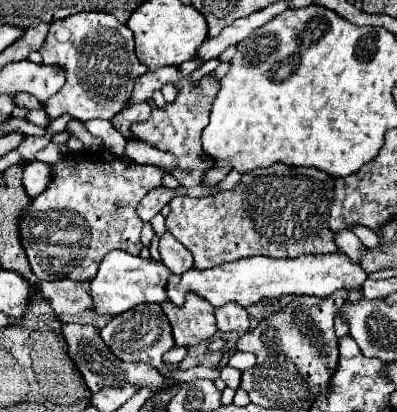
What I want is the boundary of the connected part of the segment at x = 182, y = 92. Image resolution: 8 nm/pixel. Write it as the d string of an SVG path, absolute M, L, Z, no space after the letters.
M168 65L168 67L156 69L156 71L148 71L148 73L134 79L132 97L126 101L124 109L130 107L130 105L136 105L136 103L150 103L154 91L162 89L168 83L172 83L178 89L176 99L172 103L164 105L164 107L154 107L148 121L132 123L130 133L140 141L146 141L146 143L150 143L150 145L154 145L162 151L174 153L176 159L178 159L178 169L174 169L172 175L180 181L182 187L196 187L196 185L202 185L204 179L206 179L206 173L212 167L216 167L214 157L204 153L200 135L202 135L202 129L206 127L206 121L208 121L208 109L212 107L212 101L218 95L220 79L214 77L214 73L210 73L210 75L204 75L200 81L192 81L192 77L182 75L180 67L176 67L176 65Z

